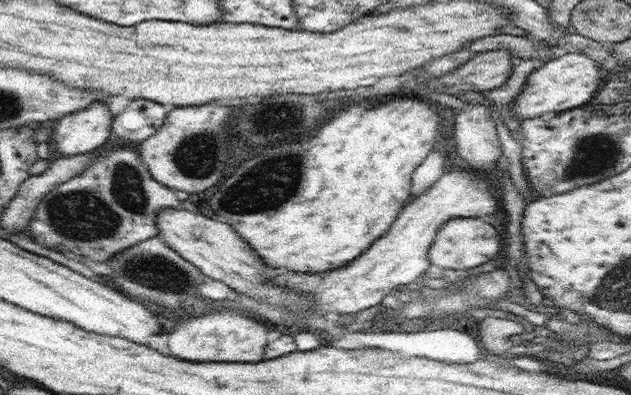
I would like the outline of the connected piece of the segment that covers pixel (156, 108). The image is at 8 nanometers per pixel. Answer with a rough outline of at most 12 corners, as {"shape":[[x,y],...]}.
{"shape":[[134,99],[114,114],[116,142],[143,143],[169,107]]}

